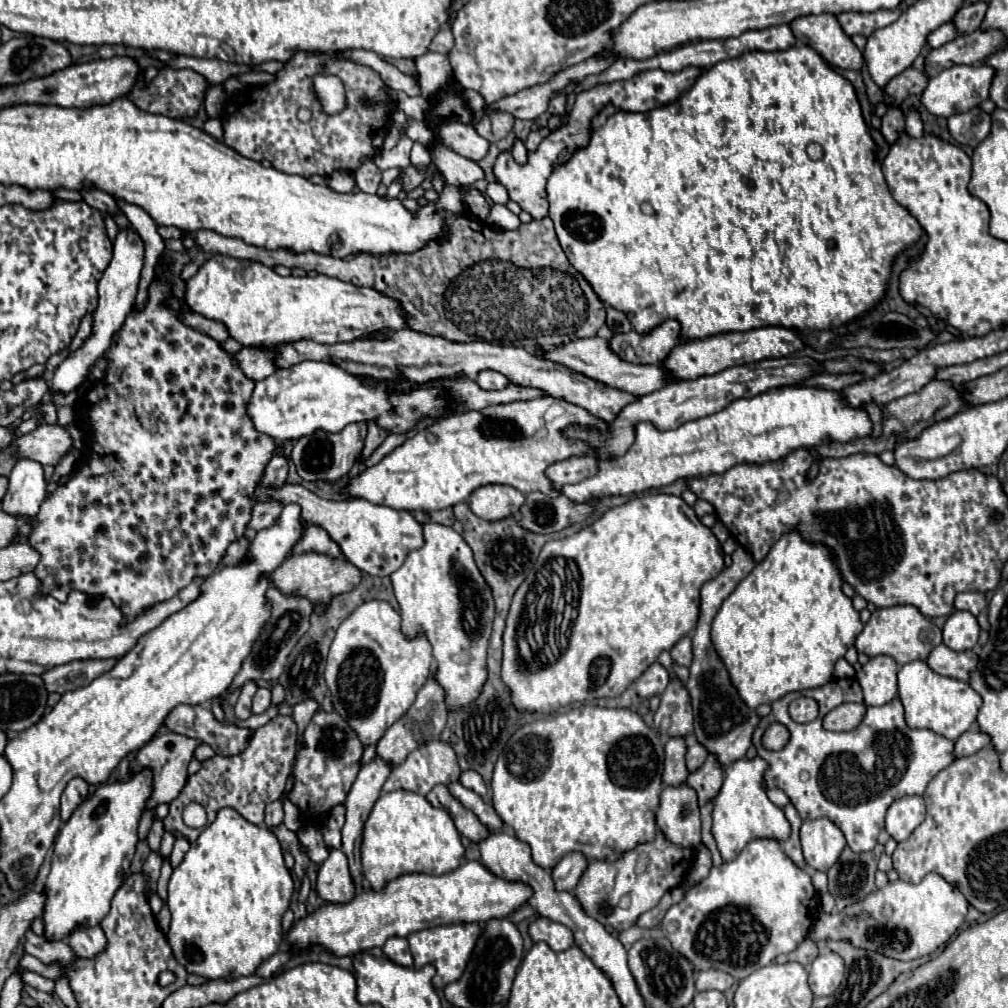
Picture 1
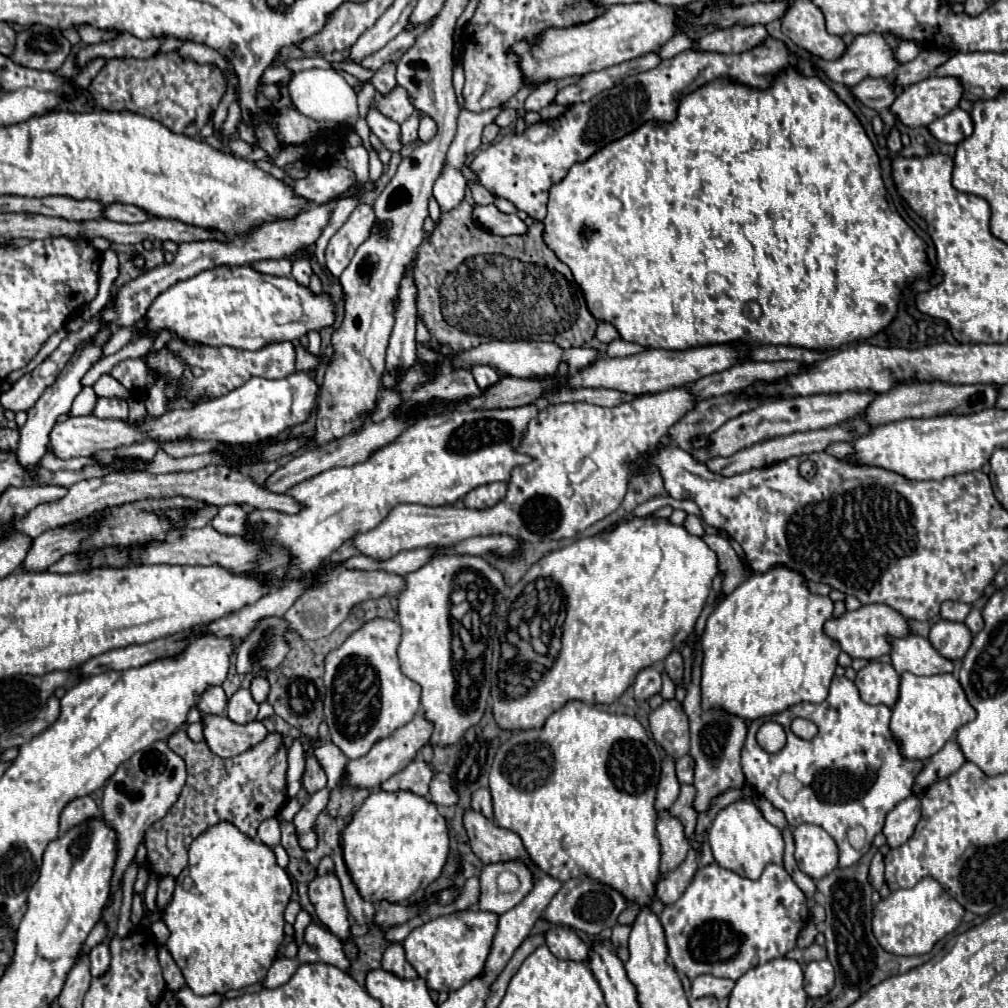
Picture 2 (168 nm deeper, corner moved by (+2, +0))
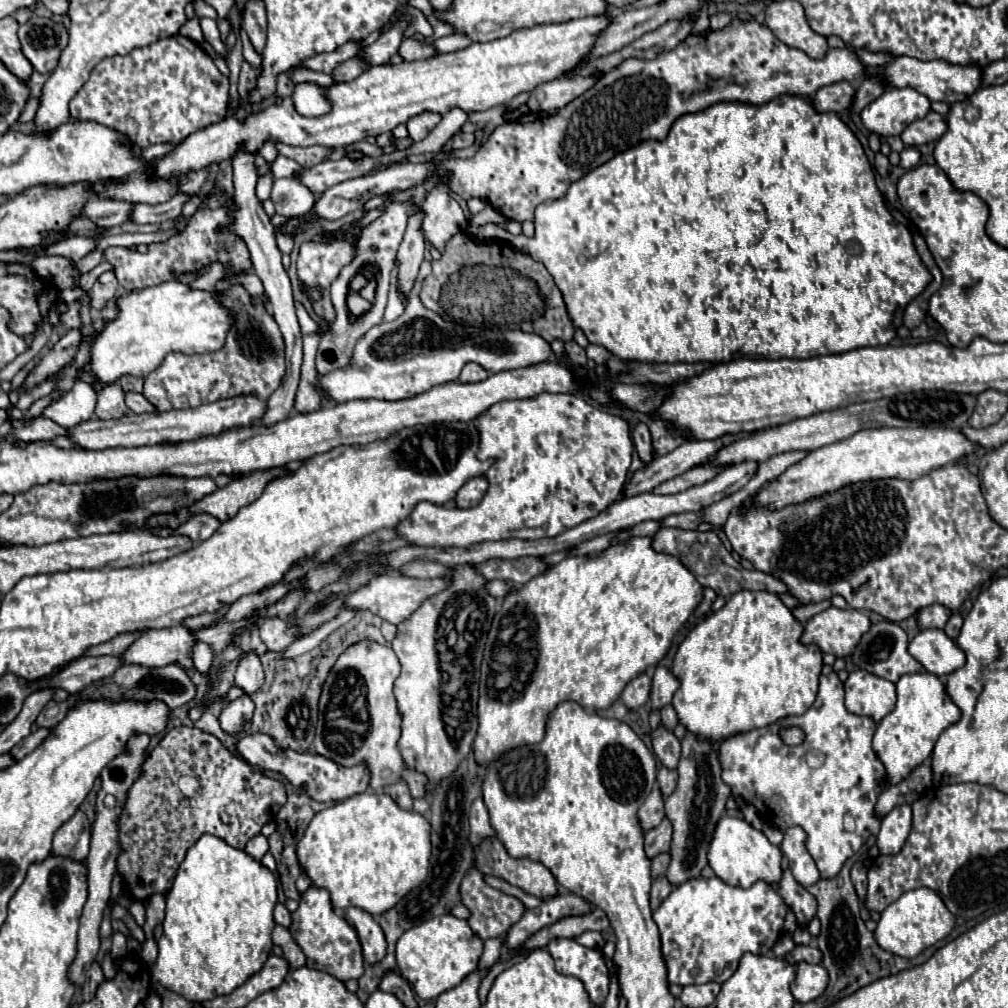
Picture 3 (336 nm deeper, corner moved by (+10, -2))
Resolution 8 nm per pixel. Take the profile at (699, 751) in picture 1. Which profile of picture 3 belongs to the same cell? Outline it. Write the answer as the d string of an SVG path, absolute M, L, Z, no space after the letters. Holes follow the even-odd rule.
M661 768L657 772L657 782L659 782L663 798L667 798L675 790L675 786L677 786L677 772L669 770L669 768Z

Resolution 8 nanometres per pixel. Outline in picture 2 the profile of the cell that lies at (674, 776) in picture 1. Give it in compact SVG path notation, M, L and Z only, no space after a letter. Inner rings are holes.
M665 756L663 766L661 766L661 780L659 780L659 788L657 788L655 808L671 808L671 804L679 796L679 786L681 784L675 774L675 760Z

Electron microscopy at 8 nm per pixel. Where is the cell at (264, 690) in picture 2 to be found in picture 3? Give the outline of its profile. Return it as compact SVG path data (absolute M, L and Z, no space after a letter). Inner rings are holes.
M251 650L247 652L239 664L237 664L237 672L235 672L235 684L239 688L243 688L247 694L253 694L261 688L261 682L263 682L265 674L263 674L263 666L261 666L261 660L259 656Z

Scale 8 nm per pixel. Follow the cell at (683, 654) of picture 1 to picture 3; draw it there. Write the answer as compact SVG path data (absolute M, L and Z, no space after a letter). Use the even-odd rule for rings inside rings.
M657 666L653 676L653 686L651 686L651 708L661 710L663 706L671 704L671 698L677 688L679 688L677 678L667 668Z

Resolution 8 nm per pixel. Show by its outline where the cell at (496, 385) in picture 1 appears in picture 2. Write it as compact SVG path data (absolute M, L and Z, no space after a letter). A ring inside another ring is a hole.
M473 366L471 372L473 372L473 376L475 376L475 382L477 382L483 390L499 382L499 374L497 374L497 370L491 368L491 366Z

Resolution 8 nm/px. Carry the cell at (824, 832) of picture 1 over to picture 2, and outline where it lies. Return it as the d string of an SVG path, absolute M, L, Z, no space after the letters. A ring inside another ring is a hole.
M801 824L793 830L793 838L797 866L801 872L819 880L837 868L839 848L821 826Z

